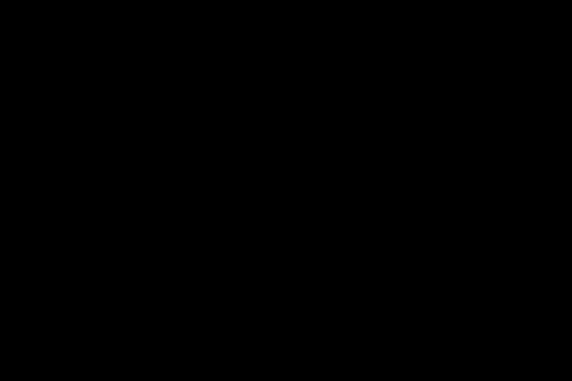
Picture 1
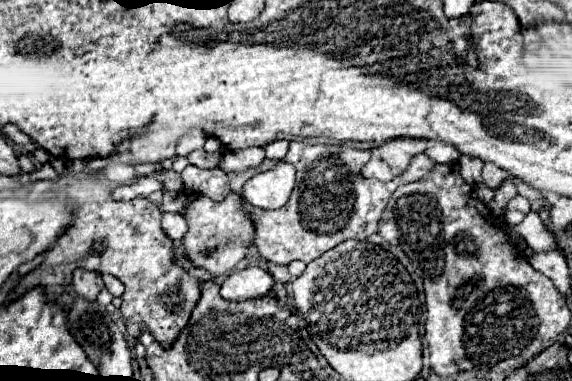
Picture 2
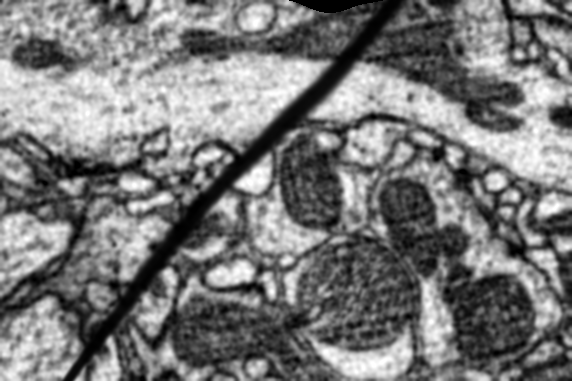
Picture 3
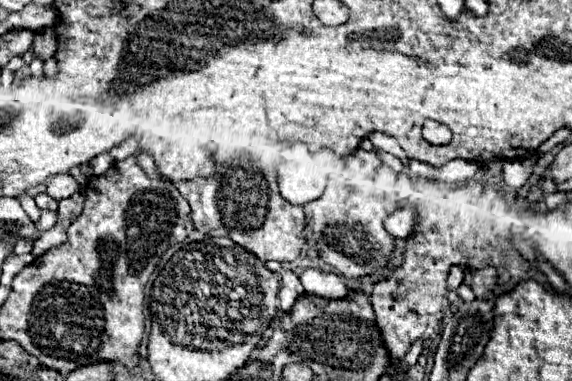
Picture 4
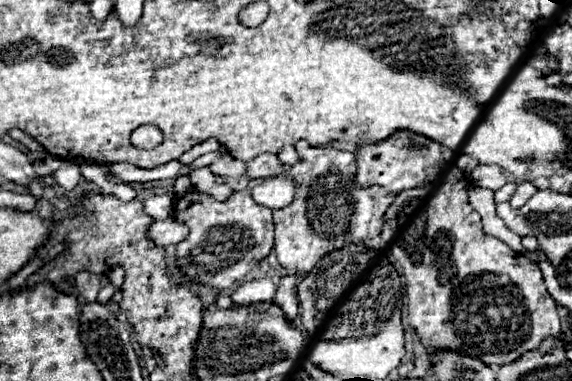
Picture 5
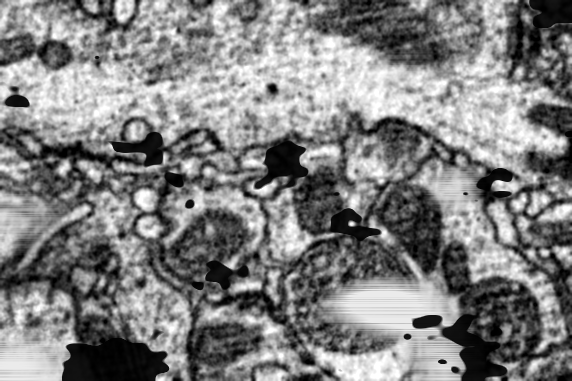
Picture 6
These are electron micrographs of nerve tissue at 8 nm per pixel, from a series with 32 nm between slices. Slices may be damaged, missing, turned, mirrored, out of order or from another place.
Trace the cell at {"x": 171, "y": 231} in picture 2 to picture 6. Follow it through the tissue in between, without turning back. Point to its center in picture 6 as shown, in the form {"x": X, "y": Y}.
{"x": 148, "y": 227}

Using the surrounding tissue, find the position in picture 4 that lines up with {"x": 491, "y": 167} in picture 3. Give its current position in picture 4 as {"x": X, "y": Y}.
{"x": 64, "y": 175}

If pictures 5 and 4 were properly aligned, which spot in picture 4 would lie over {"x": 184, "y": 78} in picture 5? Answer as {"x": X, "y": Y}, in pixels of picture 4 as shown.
{"x": 400, "y": 74}

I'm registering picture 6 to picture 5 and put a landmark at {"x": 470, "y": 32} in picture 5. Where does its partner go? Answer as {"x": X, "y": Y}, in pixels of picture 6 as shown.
{"x": 458, "y": 24}

